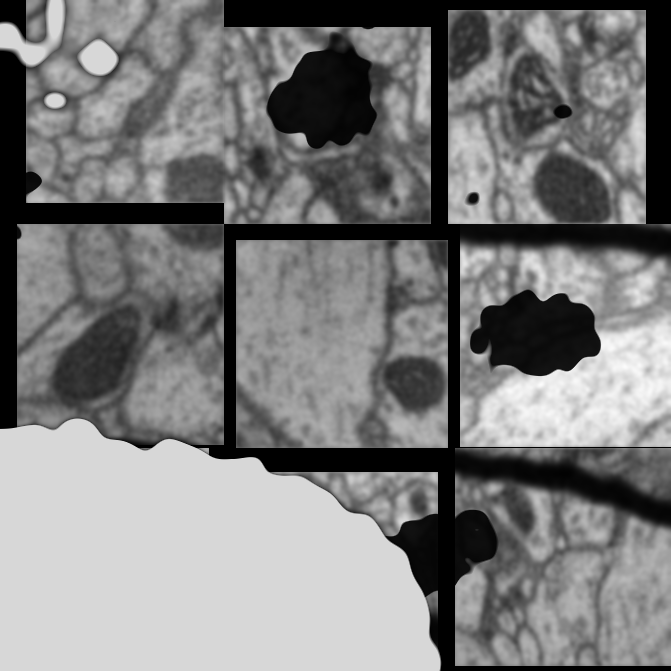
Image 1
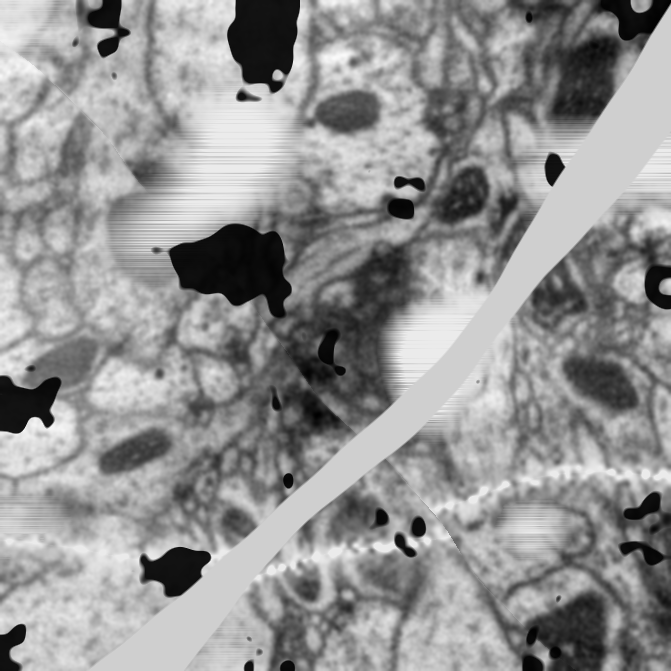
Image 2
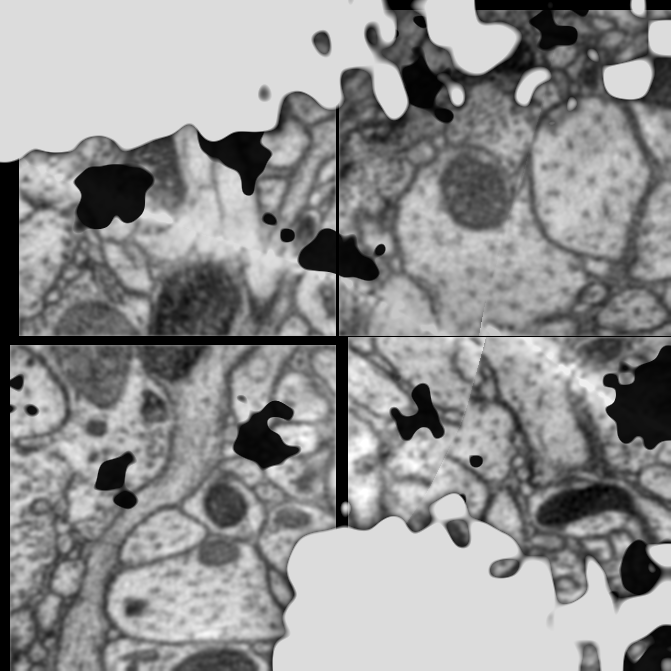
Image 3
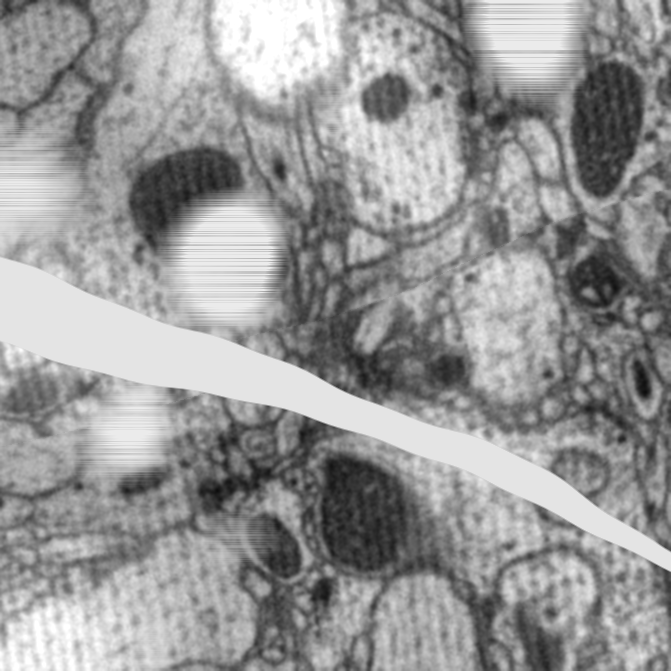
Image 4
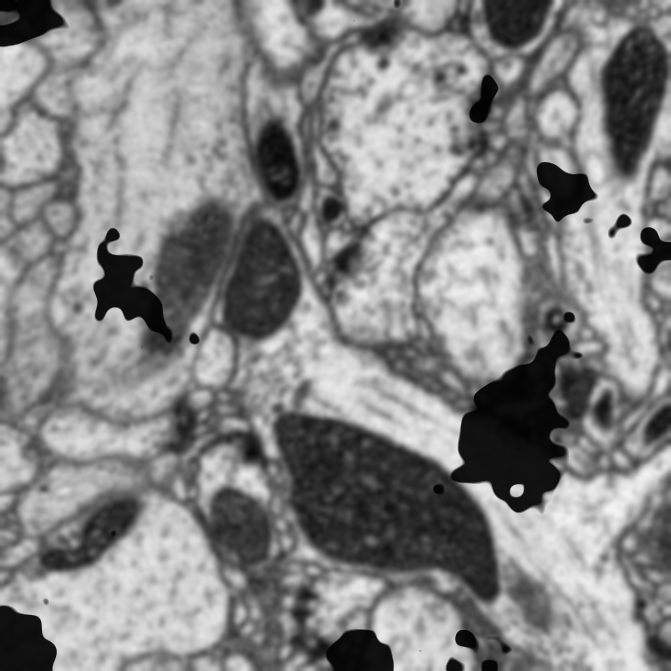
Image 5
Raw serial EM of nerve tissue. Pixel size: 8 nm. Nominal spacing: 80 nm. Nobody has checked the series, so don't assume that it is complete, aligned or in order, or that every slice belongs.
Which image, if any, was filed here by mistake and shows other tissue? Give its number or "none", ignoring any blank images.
3

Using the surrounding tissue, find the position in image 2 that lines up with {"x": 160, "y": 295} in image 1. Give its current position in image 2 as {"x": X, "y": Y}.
{"x": 126, "y": 314}

